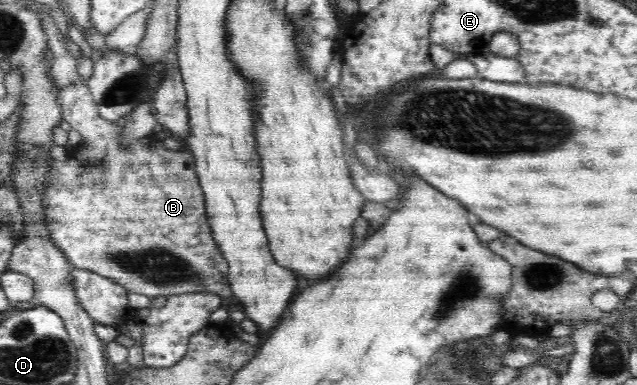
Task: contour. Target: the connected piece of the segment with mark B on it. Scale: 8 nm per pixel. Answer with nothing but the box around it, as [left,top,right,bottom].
[46,77,232,298]

